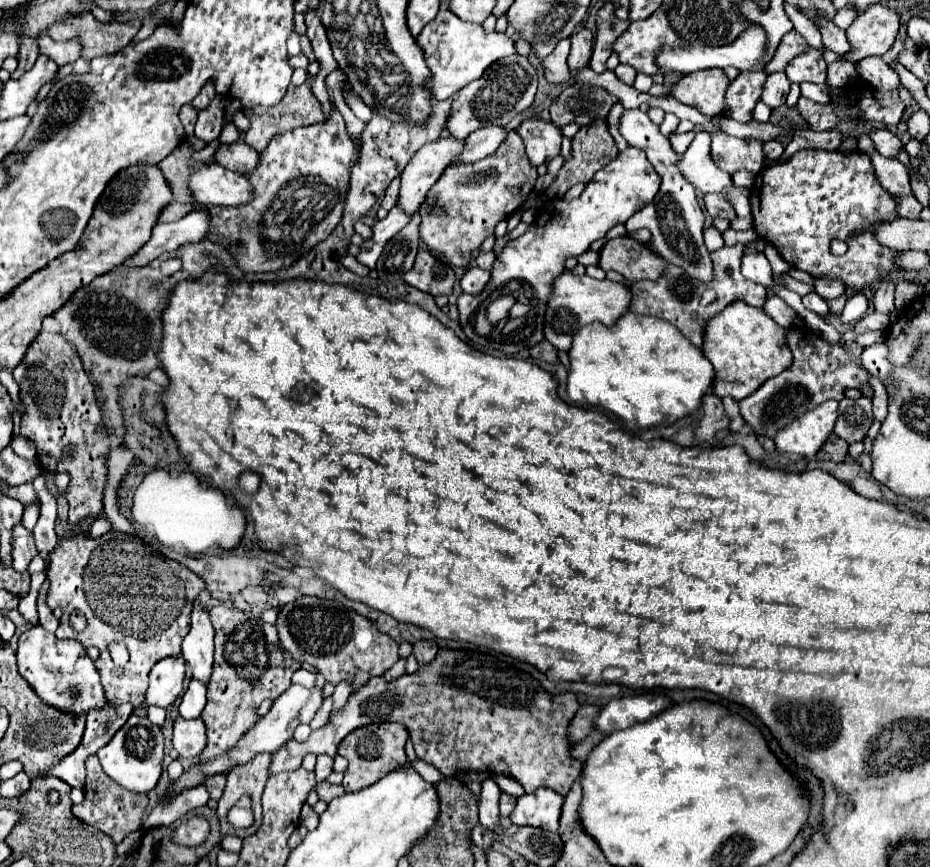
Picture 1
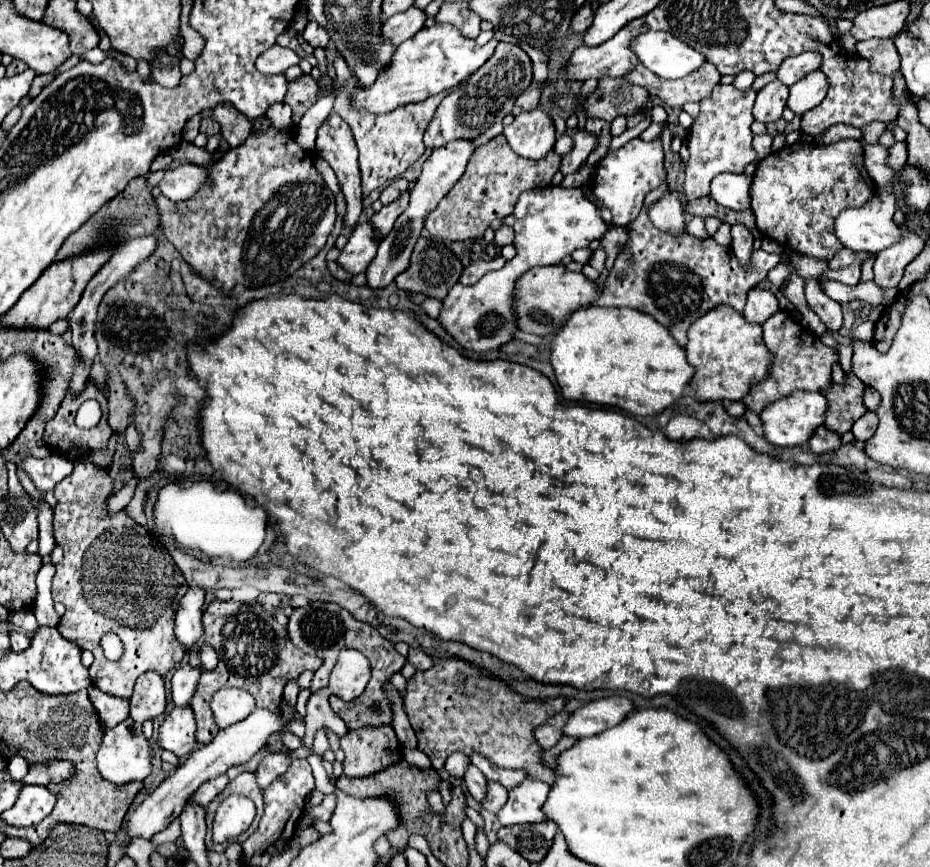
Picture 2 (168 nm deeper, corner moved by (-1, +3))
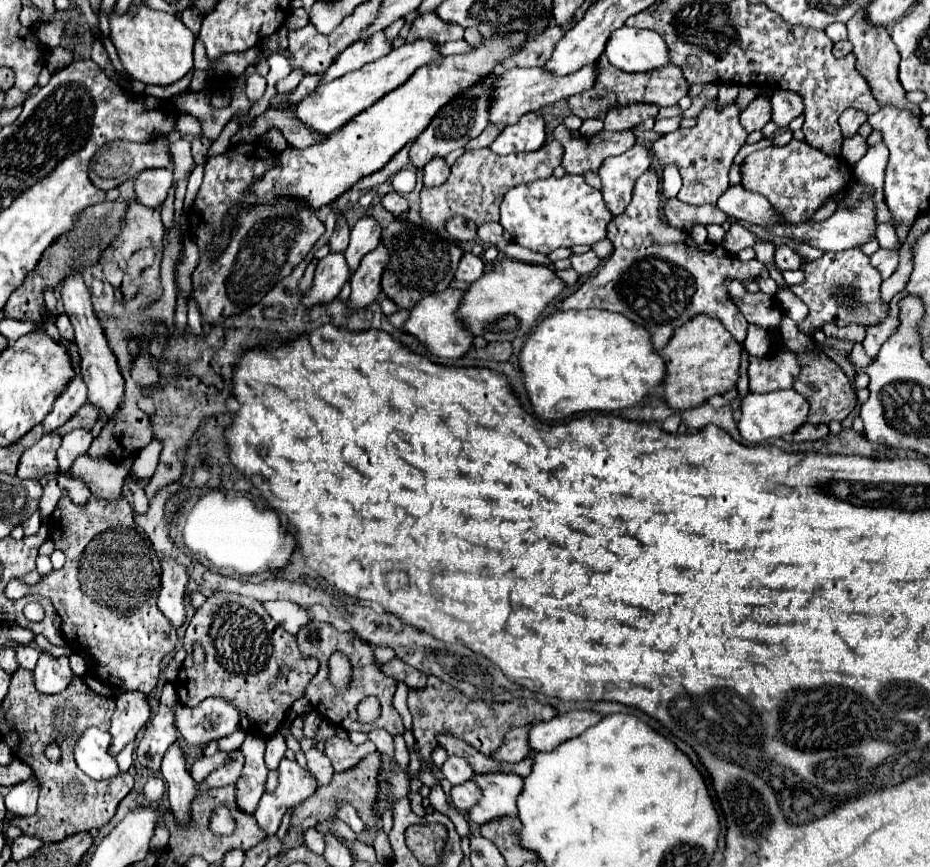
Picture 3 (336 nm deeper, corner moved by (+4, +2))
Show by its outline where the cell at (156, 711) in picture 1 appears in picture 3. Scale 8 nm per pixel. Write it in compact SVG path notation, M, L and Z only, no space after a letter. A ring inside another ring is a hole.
M135 741L133 743L129 743L119 755L117 755L117 765L119 765L119 773L125 773L129 767L131 767L131 763L133 763L133 747L135 747Z

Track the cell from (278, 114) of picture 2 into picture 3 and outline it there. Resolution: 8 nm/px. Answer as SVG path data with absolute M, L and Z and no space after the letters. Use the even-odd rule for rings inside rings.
M259 73L247 75L247 89L245 89L245 93L247 93L247 97L249 97L249 101L253 105L257 105L263 99L265 87L267 87L267 83L265 83L263 75L259 75Z

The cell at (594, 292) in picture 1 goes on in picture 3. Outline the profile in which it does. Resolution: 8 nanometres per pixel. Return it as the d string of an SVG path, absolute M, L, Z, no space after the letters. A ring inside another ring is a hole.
M497 259L489 273L483 273L467 287L459 301L457 317L461 317L463 327L473 337L483 337L485 341L523 339L535 329L539 315L563 291L563 287L565 283L543 265Z

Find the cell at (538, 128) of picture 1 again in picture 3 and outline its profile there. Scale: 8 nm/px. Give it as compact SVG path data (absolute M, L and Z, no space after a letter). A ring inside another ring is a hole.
M525 113L515 125L505 127L489 149L495 155L509 155L519 151L537 151L545 141L545 121L539 113Z

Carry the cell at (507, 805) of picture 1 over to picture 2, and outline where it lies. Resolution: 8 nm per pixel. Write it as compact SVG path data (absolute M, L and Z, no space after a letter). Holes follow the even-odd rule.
M490 782L488 784L488 796L486 796L482 808L498 814L498 810L506 804L506 800L508 800L508 790L498 782Z

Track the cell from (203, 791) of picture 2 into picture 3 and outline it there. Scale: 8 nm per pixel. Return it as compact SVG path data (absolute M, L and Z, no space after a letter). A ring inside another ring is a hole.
M235 749L229 753L229 759L225 761L223 767L211 771L207 775L207 779L199 785L199 789L215 789L215 787L225 787L225 785L233 785L239 775L241 775L241 769L245 765L245 757L241 753L241 749Z

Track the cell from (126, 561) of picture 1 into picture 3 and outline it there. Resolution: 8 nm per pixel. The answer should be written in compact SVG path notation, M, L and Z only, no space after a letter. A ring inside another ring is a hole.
M67 495L57 503L57 509L47 521L49 537L55 549L61 549L67 557L63 569L51 571L37 585L27 585L21 579L13 579L5 587L5 597L17 601L25 595L39 593L53 601L53 607L61 615L61 633L73 653L85 659L87 671L113 687L125 687L127 691L143 691L145 695L155 689L161 675L161 661L177 645L177 633L171 621L157 609L157 585L159 585L159 561L151 549L149 539L133 519L133 509L125 501L97 501L89 499L87 505L73 505Z

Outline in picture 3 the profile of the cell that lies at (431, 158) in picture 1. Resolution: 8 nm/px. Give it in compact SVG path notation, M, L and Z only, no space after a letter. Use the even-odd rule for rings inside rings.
M361 217L355 223L355 227L351 229L351 243L343 253L351 273L355 273L361 259L379 245L379 235L381 231L377 229L377 221L373 221L371 217Z

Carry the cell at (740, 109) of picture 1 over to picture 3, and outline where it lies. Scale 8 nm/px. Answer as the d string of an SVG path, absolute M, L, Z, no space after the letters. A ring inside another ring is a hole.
M717 99L711 101L701 115L697 117L697 125L693 129L677 129L669 135L659 137L651 143L651 153L655 157L655 167L665 169L667 165L677 165L683 187L677 195L679 201L689 205L715 205L721 193L729 187L729 167L741 145L745 143L747 133L739 125L739 109L735 103L717 111Z

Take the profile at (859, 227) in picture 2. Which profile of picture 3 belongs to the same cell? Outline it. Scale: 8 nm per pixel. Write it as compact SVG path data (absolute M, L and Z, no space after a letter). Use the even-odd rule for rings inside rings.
M855 183L855 187L843 197L839 209L835 211L835 215L831 215L829 219L825 221L803 221L803 223L781 223L773 229L767 229L771 231L773 235L777 237L783 237L783 239L789 239L789 241L795 241L795 243L807 243L815 249L821 249L821 251L845 251L853 245L863 245L867 243L871 237L875 237L875 225L873 225L873 201L859 201L859 195L865 191L865 187L861 183ZM849 201L849 205L853 205L853 209L845 209L843 203Z

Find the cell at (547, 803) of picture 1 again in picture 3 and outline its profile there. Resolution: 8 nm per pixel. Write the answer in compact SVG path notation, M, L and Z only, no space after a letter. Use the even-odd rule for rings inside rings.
M485 773L473 775L475 785L481 789L481 799L469 809L469 819L477 825L493 817L517 815L517 793L521 793L523 777L515 773Z

